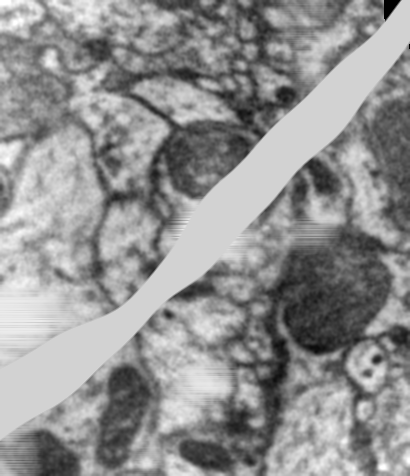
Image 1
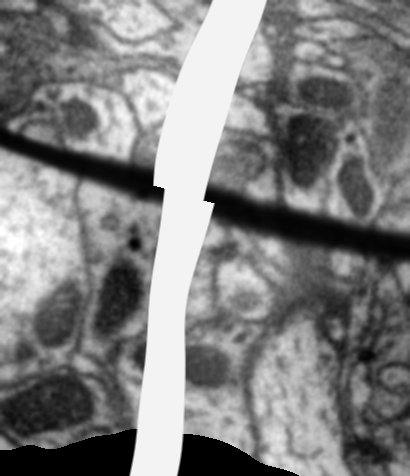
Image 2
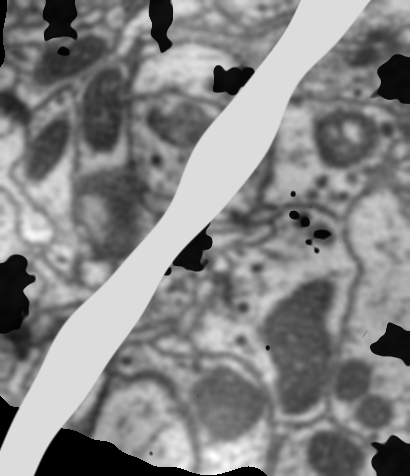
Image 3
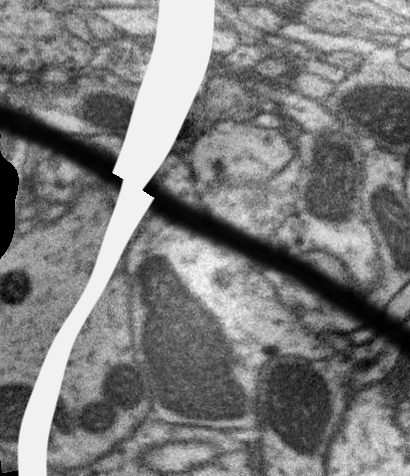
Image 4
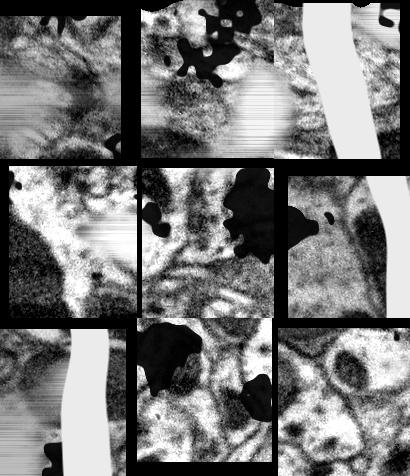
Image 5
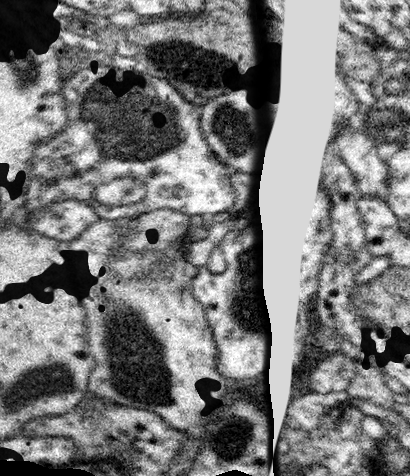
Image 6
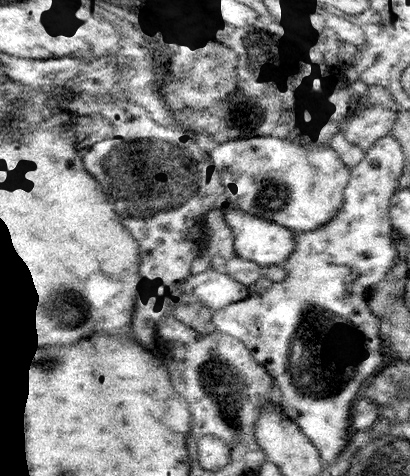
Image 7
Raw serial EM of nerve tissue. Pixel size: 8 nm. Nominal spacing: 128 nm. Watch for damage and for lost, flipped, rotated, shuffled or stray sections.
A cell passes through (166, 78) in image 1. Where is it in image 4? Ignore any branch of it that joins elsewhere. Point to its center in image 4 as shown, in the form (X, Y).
(225, 152)

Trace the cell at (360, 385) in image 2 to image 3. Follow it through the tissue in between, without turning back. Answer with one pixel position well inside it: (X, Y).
(15, 386)

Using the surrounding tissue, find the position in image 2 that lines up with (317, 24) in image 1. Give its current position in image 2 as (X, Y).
(346, 12)

